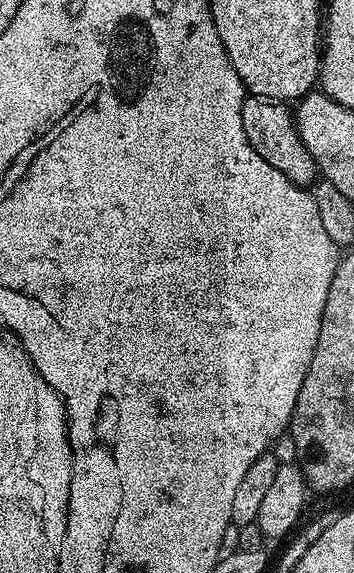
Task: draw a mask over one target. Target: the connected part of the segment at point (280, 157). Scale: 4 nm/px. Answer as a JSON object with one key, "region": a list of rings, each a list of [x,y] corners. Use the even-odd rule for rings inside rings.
{"region":[[[244,96],[241,107],[241,123],[253,151],[265,159],[265,163],[273,163],[285,179],[295,185],[310,186],[317,177],[317,166],[313,155],[301,143],[299,133],[295,129],[295,118],[292,110],[282,101],[270,101],[267,97]]]}

